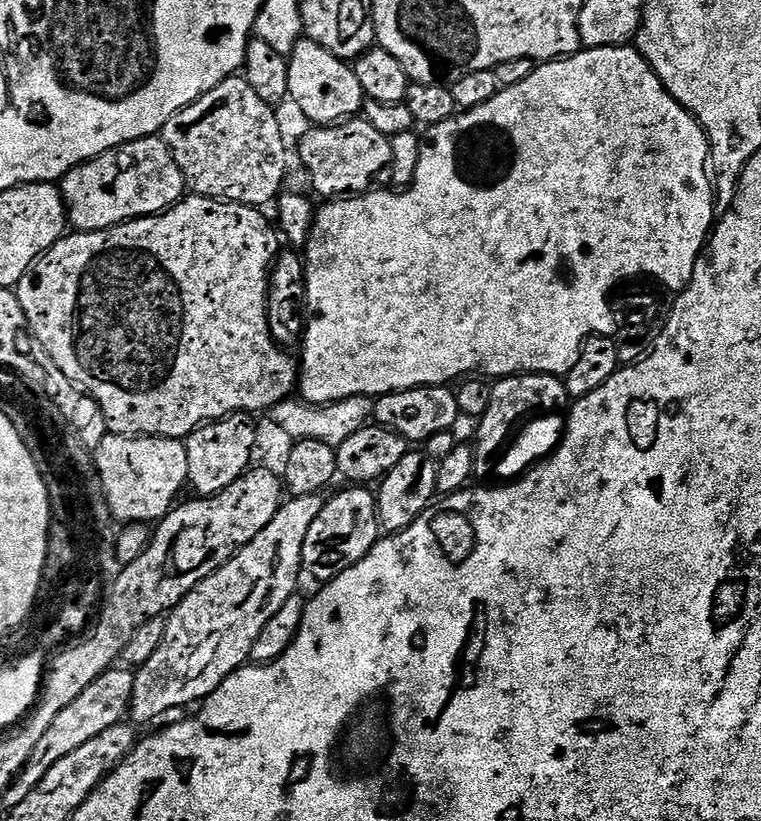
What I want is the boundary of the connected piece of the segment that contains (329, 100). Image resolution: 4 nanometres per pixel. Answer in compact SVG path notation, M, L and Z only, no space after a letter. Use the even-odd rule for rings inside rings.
M304 38L296 45L291 56L287 57L287 62L290 74L288 94L291 103L296 103L301 114L312 120L308 122L316 126L331 126L361 115L366 97L362 82L358 82L355 67L349 61L341 60L320 44Z

